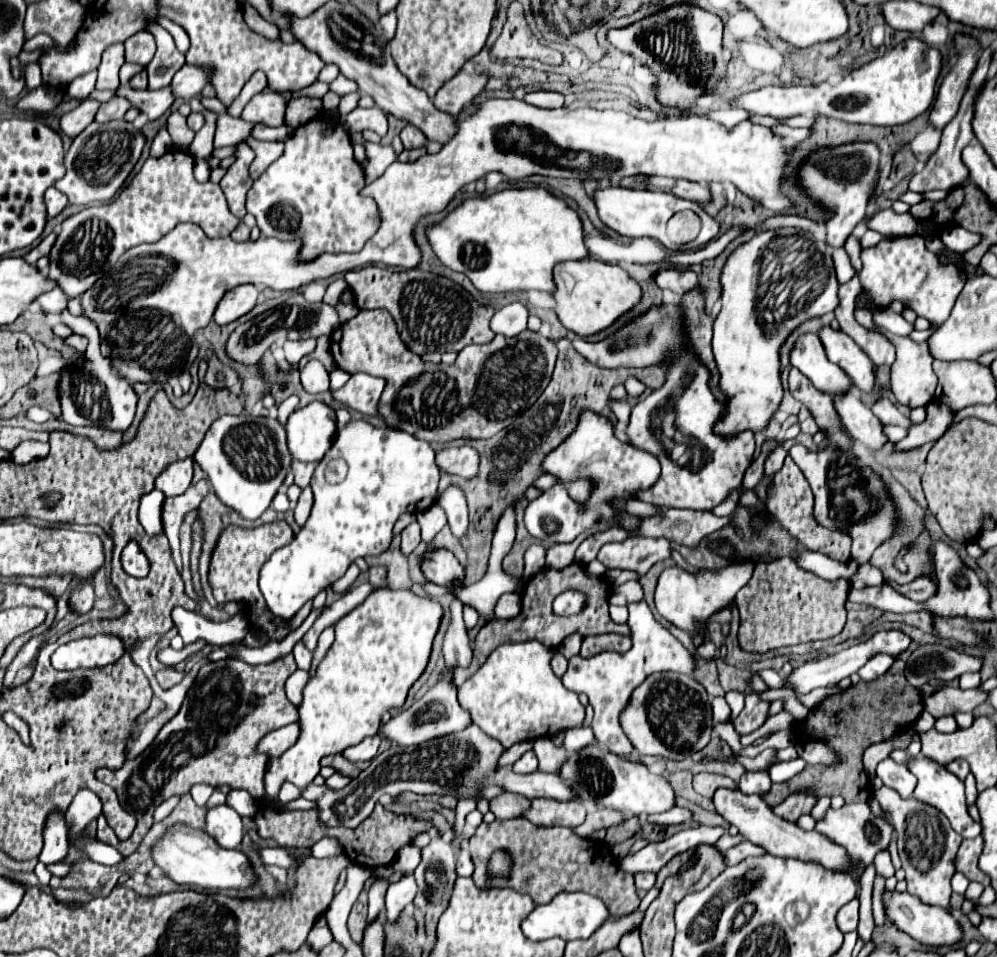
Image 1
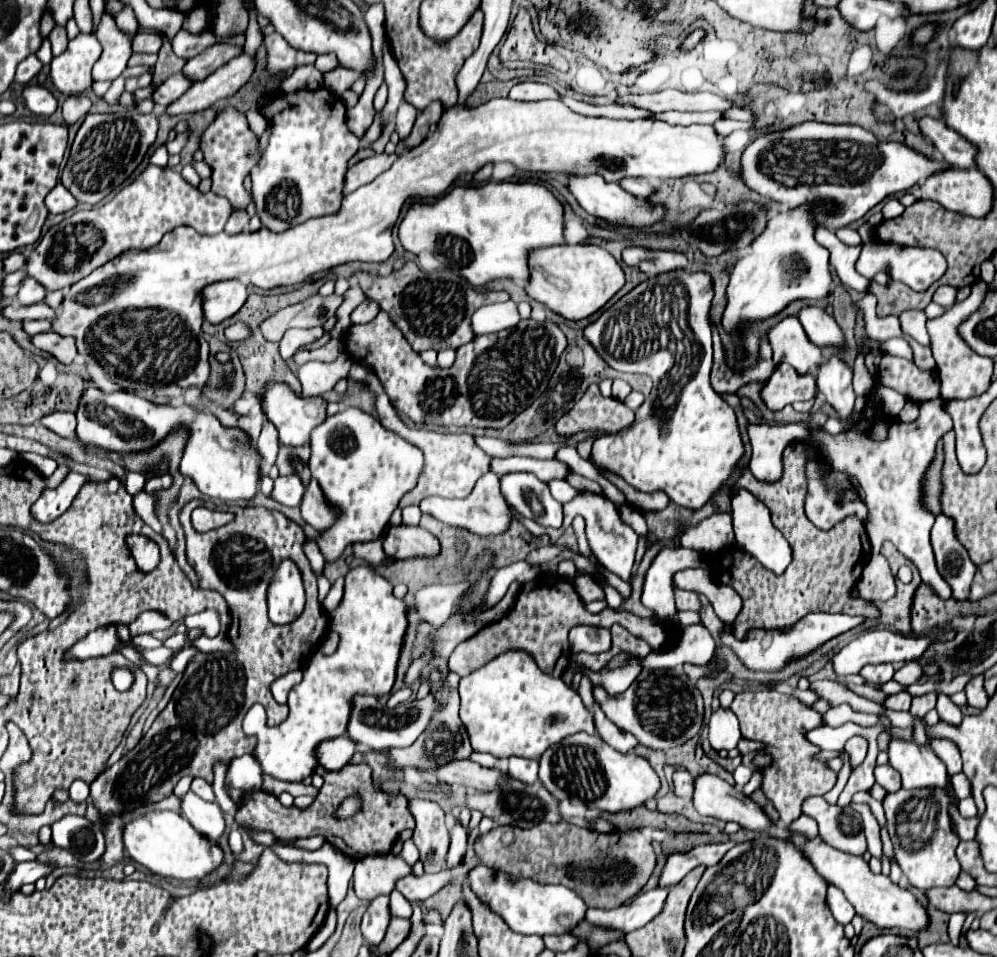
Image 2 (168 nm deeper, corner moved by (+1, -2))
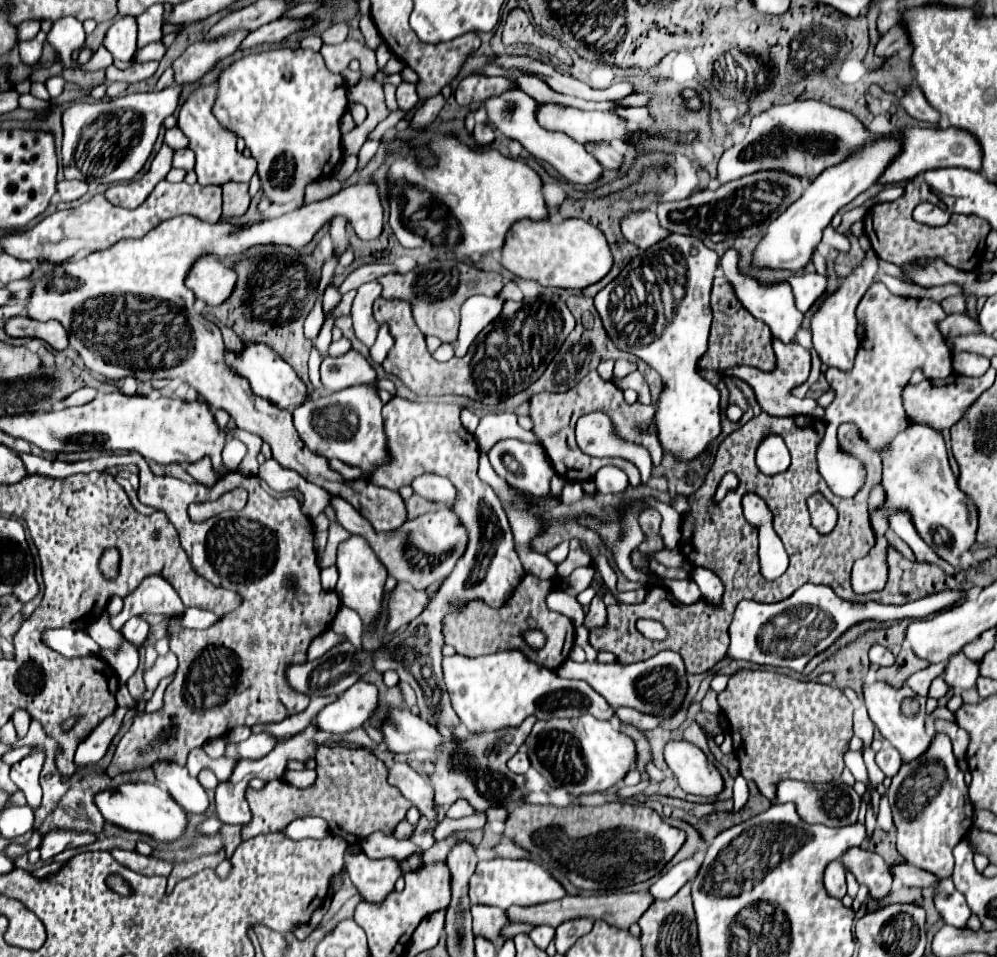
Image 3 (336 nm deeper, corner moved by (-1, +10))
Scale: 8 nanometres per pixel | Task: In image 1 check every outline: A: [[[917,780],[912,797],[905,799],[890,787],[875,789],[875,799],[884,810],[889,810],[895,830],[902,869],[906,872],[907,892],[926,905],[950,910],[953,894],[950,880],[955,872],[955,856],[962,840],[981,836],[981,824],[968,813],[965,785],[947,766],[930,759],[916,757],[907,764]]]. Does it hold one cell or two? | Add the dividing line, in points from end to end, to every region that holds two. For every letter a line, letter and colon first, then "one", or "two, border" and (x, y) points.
A: two, border (911, 797), (935, 807), (962, 839)

